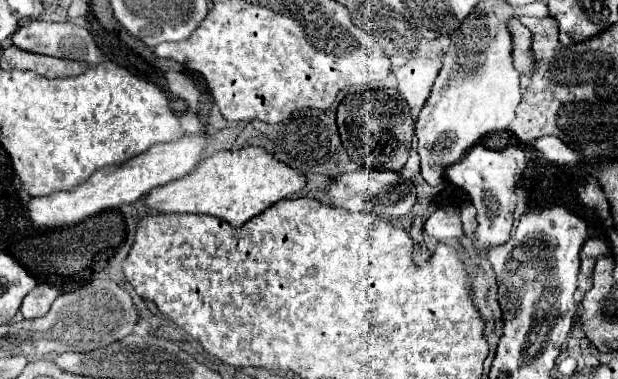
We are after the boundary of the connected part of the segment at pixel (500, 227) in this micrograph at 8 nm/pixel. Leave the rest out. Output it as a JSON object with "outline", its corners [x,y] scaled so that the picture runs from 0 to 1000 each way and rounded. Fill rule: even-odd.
{"outline":[[[765,385],[762,401],[749,422],[743,422],[743,433],[733,433],[720,449],[720,464],[733,485],[749,496],[759,512],[765,544],[772,549],[775,602],[765,623],[765,644],[769,644],[772,665],[782,670],[782,665],[788,665],[791,649],[820,639],[827,623],[827,596],[830,596],[833,491],[837,491],[830,417],[820,417],[811,401],[788,396],[782,385]]]}

